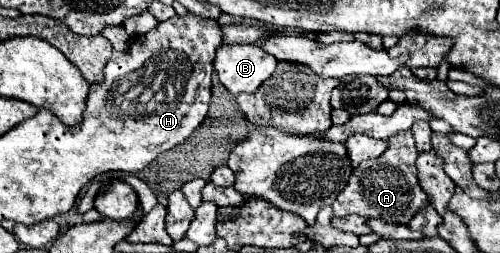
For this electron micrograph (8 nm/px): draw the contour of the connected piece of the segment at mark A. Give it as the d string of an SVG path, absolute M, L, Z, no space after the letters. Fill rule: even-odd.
M400 131L398 135L392 135L386 141L386 151L378 159L368 159L366 163L360 163L346 187L338 193L336 201L332 203L332 211L338 217L346 217L352 213L358 213L366 219L386 219L388 223L408 223L422 207L428 203L428 195L422 191L418 183L418 171L416 171L416 145L414 145L414 133L412 131Z

